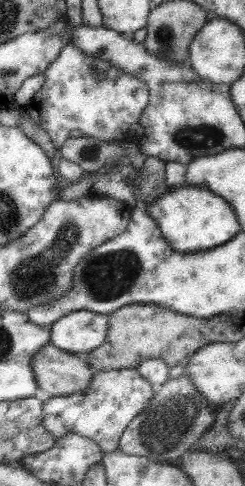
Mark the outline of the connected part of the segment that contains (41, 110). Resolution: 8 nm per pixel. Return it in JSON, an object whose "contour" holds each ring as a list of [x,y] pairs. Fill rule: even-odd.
{"contour":[[[73,44],[66,45],[58,58],[45,70],[46,75],[42,88],[34,94],[32,101],[24,106],[23,110],[48,133],[56,148],[60,148],[65,140],[73,135],[90,137],[96,140],[115,142],[125,141],[131,137],[130,126],[138,122],[146,105],[149,103],[149,88],[137,76],[121,72],[107,60],[86,56]],[[95,72],[101,72],[104,79],[95,79]]]}

